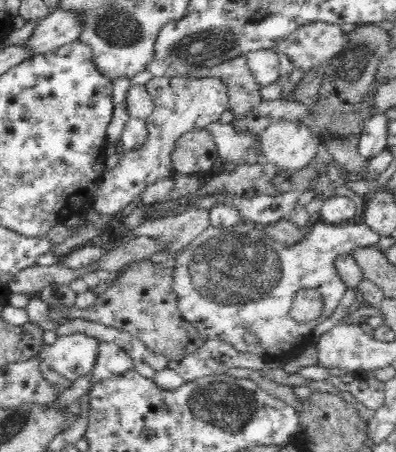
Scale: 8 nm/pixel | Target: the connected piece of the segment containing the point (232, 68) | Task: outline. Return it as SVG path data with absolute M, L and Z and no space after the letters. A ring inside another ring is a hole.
M245 54L222 61L213 67L195 70L192 75L219 78L225 84L229 109L234 118L252 110L262 100L259 84L251 75Z

